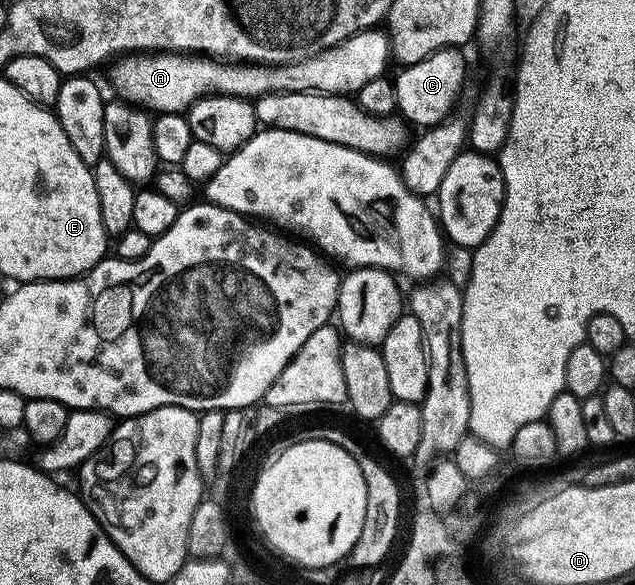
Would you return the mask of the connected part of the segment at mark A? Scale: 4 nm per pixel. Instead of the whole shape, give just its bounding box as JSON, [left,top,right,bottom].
[113,28,391,114]

